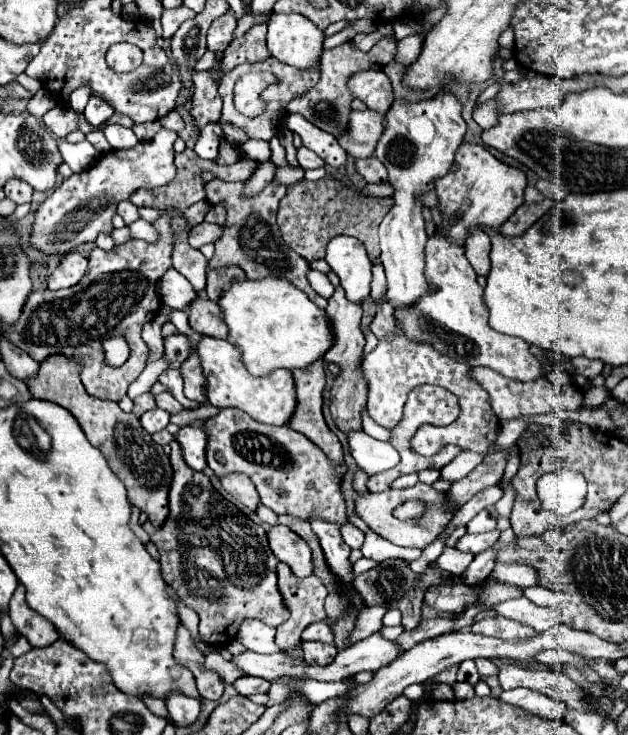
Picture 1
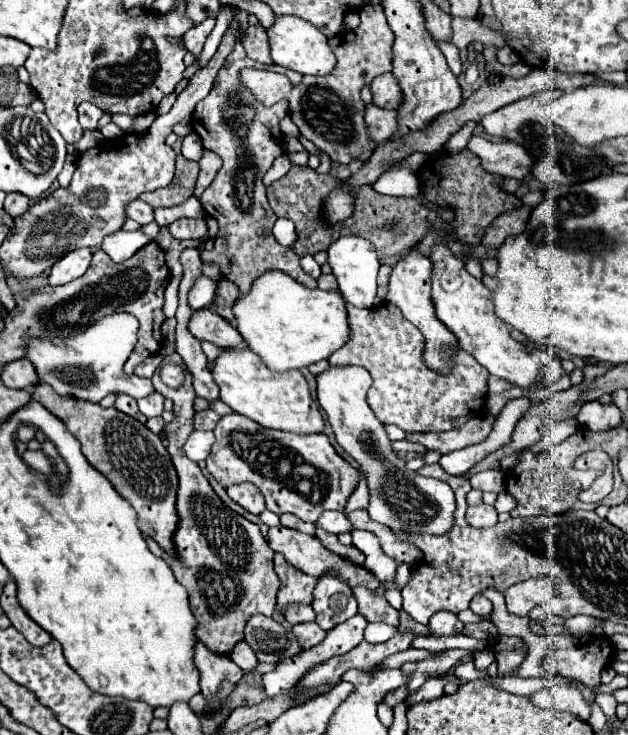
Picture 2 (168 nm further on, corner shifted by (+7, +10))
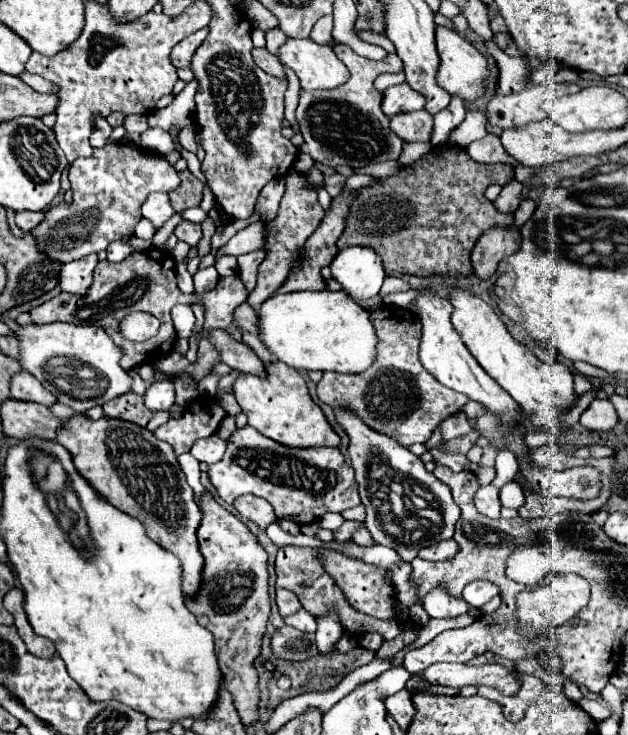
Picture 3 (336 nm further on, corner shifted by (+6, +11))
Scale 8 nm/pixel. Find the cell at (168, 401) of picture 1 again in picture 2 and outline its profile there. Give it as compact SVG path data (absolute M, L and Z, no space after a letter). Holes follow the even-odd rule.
M115 313L109 317L101 317L101 321L95 321L89 329L85 329L73 337L47 337L47 339L29 337L29 345L25 347L25 359L29 359L33 363L39 379L45 381L47 385L51 385L61 397L73 397L79 401L99 403L109 393L127 393L135 399L141 399L141 397L147 397L149 393L155 391L151 385L151 379L127 375L123 371L123 365L134 349L135 341L137 341L137 327L139 327L139 323L131 313Z

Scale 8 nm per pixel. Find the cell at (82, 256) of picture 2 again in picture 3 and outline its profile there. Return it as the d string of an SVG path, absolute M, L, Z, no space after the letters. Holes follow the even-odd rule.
M96 254L84 256L80 260L72 260L68 264L62 264L60 270L60 288L64 292L72 292L72 294L84 294L88 290L88 286L92 284L92 272L98 264Z

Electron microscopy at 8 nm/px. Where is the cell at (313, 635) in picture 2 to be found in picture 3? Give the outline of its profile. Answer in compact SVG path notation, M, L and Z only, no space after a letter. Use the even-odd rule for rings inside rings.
M300 610L298 614L294 616L288 616L284 620L288 626L296 628L296 630L302 630L302 632L316 632L316 618L304 610Z

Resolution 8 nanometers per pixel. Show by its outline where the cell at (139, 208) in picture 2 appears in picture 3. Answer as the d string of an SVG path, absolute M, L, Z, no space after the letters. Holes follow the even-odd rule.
M154 192L154 194L150 194L150 196L146 198L146 202L142 204L142 216L148 218L156 228L160 228L172 214L174 214L174 210L170 208L168 194Z

